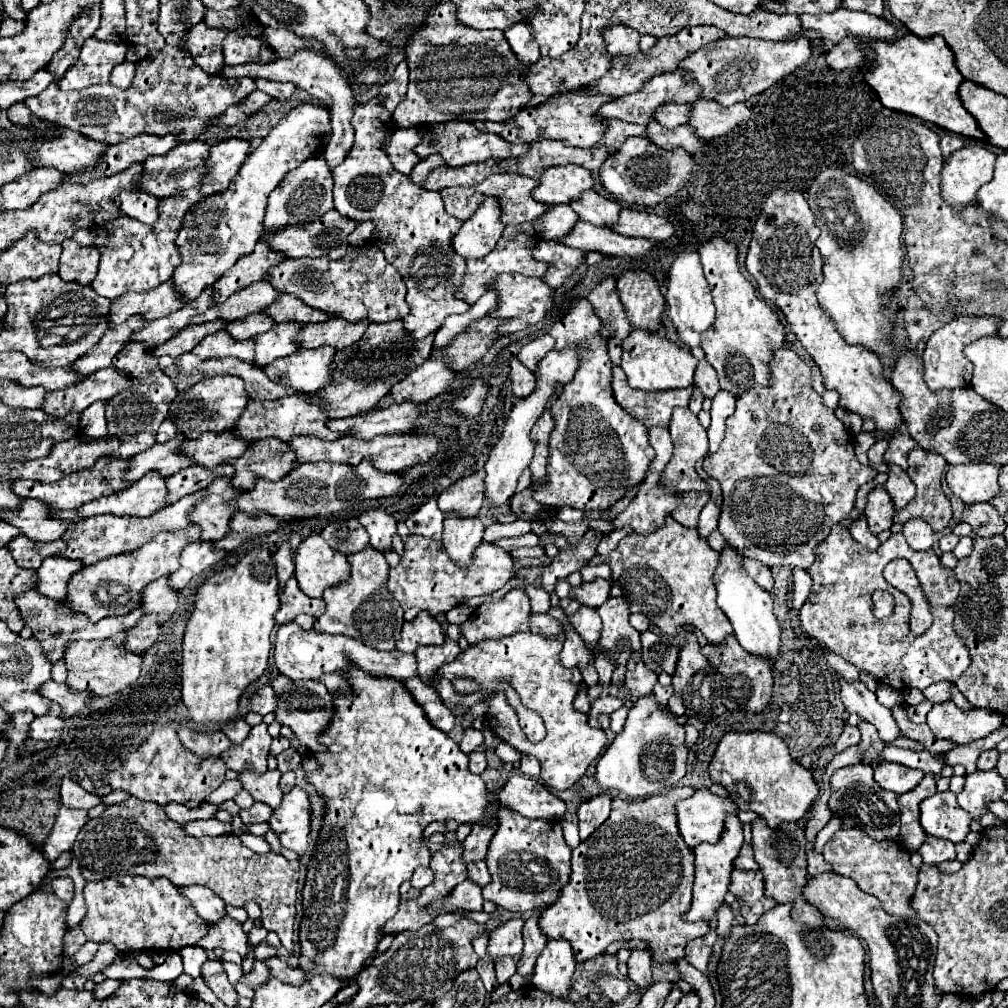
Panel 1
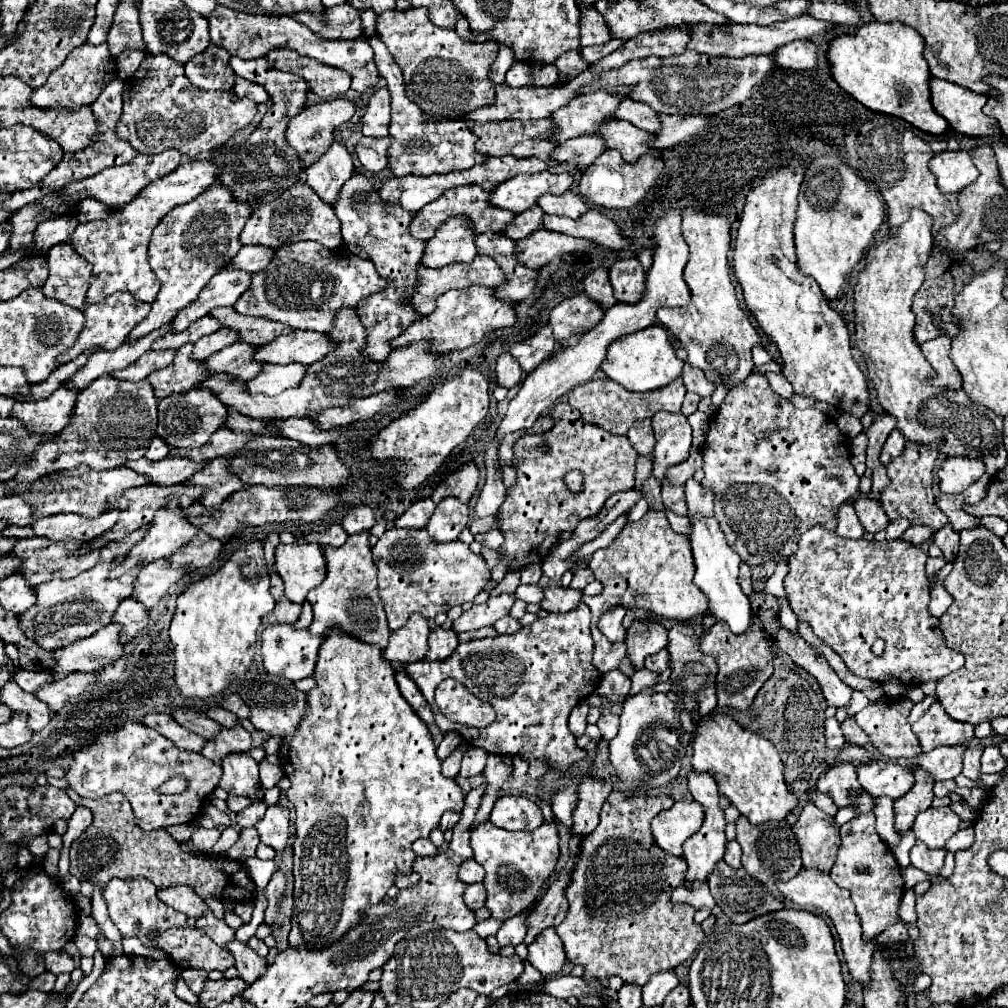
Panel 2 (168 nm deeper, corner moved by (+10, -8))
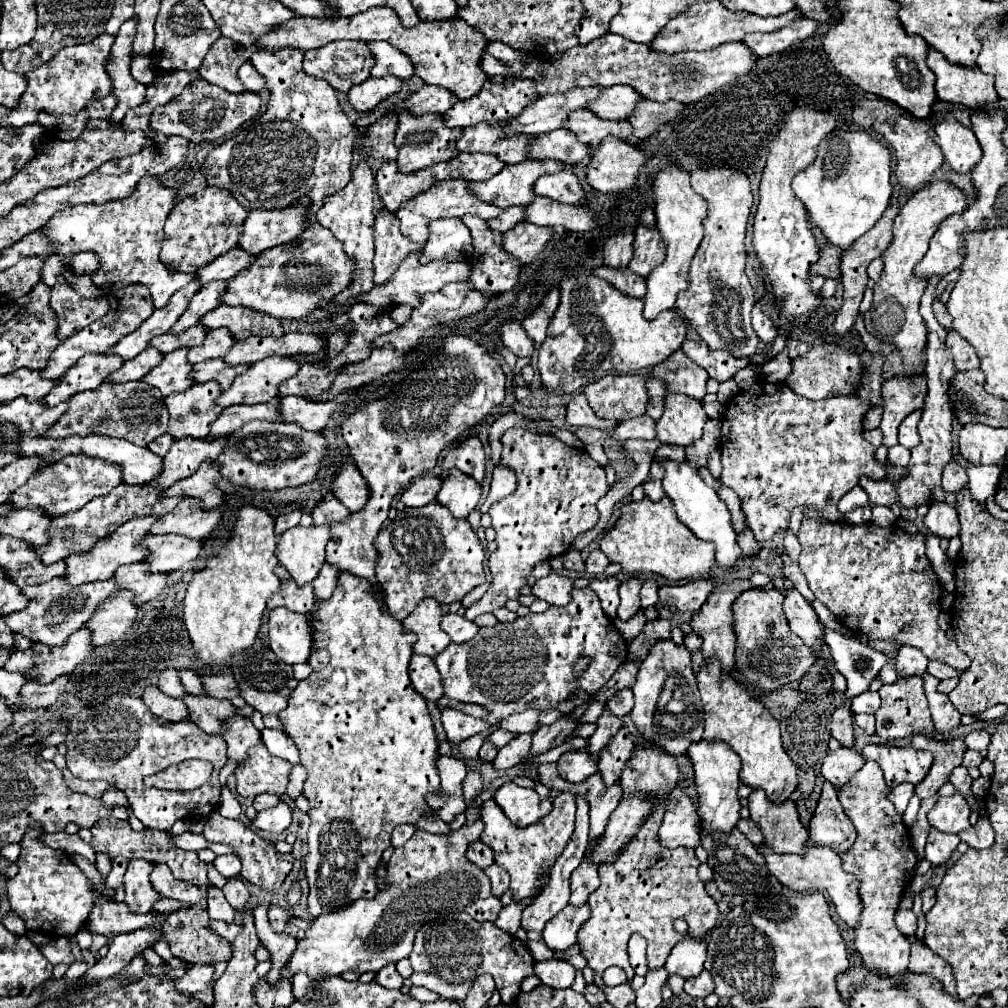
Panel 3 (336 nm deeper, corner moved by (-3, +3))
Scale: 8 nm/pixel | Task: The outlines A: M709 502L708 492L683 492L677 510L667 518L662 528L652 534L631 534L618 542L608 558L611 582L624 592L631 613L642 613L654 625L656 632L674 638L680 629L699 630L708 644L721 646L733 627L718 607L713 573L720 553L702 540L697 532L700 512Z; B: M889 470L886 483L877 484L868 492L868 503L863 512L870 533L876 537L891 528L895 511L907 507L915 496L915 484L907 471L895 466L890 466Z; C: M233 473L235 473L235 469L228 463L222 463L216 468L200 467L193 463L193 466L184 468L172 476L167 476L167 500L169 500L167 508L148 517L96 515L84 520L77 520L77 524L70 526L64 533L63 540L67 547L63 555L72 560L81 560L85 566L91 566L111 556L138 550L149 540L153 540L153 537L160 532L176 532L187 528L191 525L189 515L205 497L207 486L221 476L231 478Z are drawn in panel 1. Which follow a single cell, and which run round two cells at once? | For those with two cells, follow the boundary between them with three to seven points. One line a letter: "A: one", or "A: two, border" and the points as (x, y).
A: two, border (670, 517), (685, 527), (696, 529)
B: two, border (883, 485), (890, 498), (895, 510)
C: two, border (205, 491), (199, 490), (188, 493), (169, 503)

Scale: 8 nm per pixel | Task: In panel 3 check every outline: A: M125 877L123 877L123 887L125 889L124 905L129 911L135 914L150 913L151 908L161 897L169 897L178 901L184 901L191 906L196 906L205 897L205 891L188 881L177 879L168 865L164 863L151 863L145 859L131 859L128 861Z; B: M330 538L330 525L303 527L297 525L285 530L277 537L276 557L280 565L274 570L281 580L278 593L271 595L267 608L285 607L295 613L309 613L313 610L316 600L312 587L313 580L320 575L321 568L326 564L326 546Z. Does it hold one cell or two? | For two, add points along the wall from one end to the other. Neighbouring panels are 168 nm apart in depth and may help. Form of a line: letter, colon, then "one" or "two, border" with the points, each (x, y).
A: two, border (155, 864), (150, 873), (149, 880), (150, 884), (162, 896)
B: two, border (280, 563), (300, 585), (311, 584)

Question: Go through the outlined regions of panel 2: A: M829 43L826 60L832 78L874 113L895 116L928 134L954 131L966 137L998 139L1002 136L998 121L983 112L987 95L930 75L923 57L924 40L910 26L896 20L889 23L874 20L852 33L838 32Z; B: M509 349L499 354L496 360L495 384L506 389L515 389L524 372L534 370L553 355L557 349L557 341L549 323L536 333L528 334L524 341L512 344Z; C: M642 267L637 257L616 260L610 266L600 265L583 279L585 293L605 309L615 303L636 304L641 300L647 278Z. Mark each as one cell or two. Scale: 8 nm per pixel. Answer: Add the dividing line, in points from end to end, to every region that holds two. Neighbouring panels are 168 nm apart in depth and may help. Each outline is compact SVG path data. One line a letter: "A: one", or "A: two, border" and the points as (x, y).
A: two, border (931, 76), (928, 79), (931, 105), (946, 120), (950, 130)
B: two, border (509, 350), (509, 353), (519, 364), (523, 372)
C: two, border (609, 266), (608, 279), (613, 289), (614, 299), (617, 302)

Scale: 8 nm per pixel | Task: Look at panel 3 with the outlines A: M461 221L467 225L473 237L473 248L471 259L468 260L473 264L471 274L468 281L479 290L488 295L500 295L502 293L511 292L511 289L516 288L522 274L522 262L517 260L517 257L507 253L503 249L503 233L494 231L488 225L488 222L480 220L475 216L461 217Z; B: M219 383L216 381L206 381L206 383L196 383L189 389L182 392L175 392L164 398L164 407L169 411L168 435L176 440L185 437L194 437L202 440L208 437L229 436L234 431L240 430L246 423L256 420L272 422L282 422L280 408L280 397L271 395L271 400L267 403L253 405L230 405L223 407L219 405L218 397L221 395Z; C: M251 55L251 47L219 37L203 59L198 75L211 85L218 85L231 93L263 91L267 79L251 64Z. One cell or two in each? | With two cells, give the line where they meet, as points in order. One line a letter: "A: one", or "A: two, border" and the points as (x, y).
A: one
B: two, border (224, 407), (210, 425), (208, 436)
C: two, border (248, 61), (237, 70), (238, 79), (245, 89)

